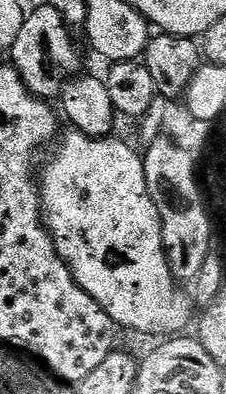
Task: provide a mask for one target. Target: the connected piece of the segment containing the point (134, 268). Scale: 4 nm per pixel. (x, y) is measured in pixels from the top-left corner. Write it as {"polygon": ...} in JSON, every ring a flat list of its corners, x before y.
{"polygon":[[74,129,67,130,65,135,60,136,59,142,52,148,53,156,45,167,45,172,39,175,39,194,41,196,41,217,44,226,47,228,53,243,57,246,59,257,69,266,69,272,73,274,73,280,81,286,94,301,111,316,118,328,129,331,138,331,141,335,161,335,157,337,177,337,182,334,185,326,190,326,195,311,191,306,191,299,188,294,180,291,178,280,174,279,169,269,169,262,165,256,163,245,163,233,161,232,161,218,159,209,155,209,155,201,147,189,147,177,145,176,145,161,140,154,137,155,125,143,120,143,116,137,95,138,85,136,83,132]]}

